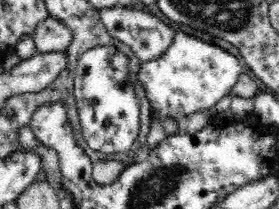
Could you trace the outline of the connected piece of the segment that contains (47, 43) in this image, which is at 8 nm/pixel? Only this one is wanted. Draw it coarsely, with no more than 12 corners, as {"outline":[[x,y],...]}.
{"outline":[[48,17],[31,35],[39,53],[65,52],[72,33]]}

